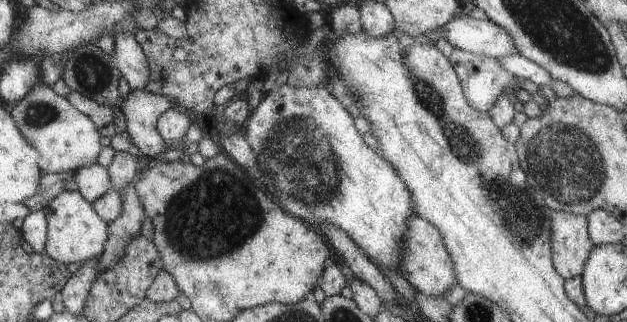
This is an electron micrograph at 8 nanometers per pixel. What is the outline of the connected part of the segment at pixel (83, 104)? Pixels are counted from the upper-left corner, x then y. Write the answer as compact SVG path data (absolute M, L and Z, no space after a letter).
M62 77L51 89L54 89L55 93L66 97L82 114L86 114L104 136L113 137L118 132L118 128L114 124L114 117L112 116L115 113L114 108L98 104L96 101L84 97L79 92L73 91L63 81Z

